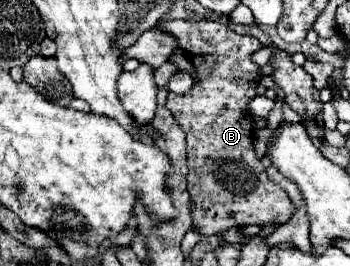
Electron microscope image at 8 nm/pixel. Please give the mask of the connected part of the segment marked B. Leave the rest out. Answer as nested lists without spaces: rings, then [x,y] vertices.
[[[171,20],[161,24],[159,30],[175,38],[197,74],[187,94],[167,96],[167,108],[187,134],[187,192],[193,200],[193,228],[201,236],[213,236],[235,224],[267,226],[287,222],[293,216],[293,204],[287,192],[269,180],[253,144],[255,130],[249,102],[255,98],[261,68],[253,64],[251,56],[263,44],[255,36],[241,36],[213,20]]]

